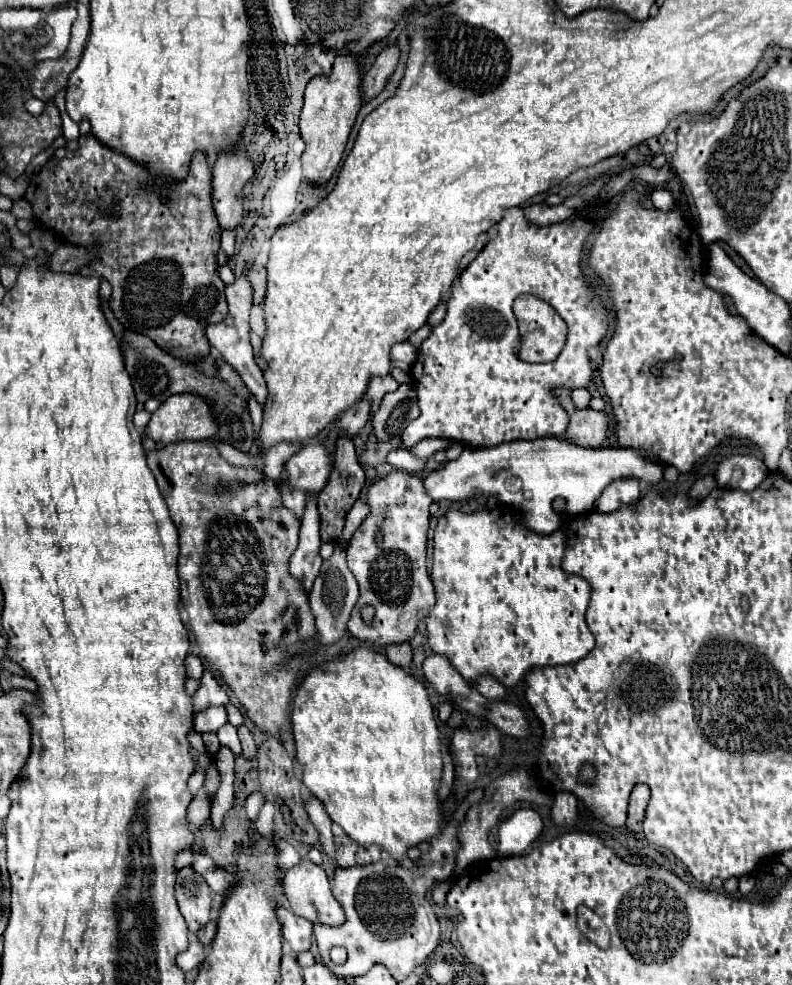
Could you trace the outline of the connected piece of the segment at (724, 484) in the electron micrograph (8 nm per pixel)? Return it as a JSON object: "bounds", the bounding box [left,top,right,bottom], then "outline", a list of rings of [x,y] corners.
{"bounds":[714,454,768,490],"outline":[[[734,454],[724,458],[714,472],[718,488],[724,490],[754,490],[766,478],[768,468],[760,456]]]}

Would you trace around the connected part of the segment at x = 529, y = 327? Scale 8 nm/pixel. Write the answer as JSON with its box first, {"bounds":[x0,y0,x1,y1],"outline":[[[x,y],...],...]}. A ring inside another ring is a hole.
{"bounds":[514,296,566,362],"outline":[[[518,296],[514,302],[514,314],[518,320],[518,328],[522,334],[522,350],[520,358],[524,362],[552,362],[564,348],[566,340],[566,322],[558,316],[558,312],[544,300],[536,296]]]}

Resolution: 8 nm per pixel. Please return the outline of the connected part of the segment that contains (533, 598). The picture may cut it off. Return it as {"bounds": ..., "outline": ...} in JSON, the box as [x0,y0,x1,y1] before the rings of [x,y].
{"bounds":[426,506,594,688],"outline":[[[510,506],[494,509],[484,508],[478,512],[472,512],[472,514],[449,510],[444,516],[438,518],[438,526],[434,530],[434,554],[432,554],[430,580],[436,590],[436,604],[434,604],[432,612],[426,616],[426,636],[428,636],[428,644],[430,644],[432,652],[446,656],[468,684],[474,684],[478,678],[482,678],[486,674],[492,674],[500,684],[504,684],[506,688],[512,688],[520,680],[524,680],[532,668],[578,662],[594,648],[594,636],[584,622],[584,614],[586,614],[588,600],[590,600],[590,584],[584,578],[562,570],[562,554],[566,550],[566,534],[562,530],[556,530],[552,534],[538,534],[538,532],[522,526],[520,520],[522,520],[522,516],[518,514],[518,510],[512,510]]]}

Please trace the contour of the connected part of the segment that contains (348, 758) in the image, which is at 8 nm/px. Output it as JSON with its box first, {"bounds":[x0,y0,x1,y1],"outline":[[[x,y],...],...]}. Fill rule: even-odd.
{"bounds":[292,646,446,860],"outline":[[[360,646],[354,648],[342,656],[338,656],[332,662],[324,662],[320,666],[316,666],[300,684],[294,702],[292,702],[292,732],[294,732],[294,740],[296,740],[296,758],[298,762],[304,766],[304,784],[312,790],[314,796],[318,796],[324,802],[324,808],[328,812],[328,816],[340,824],[346,834],[360,844],[362,848],[370,848],[370,846],[378,846],[380,850],[388,852],[392,858],[400,860],[402,856],[406,856],[408,848],[418,846],[424,840],[434,838],[436,834],[440,834],[440,830],[444,828],[446,820],[442,814],[442,802],[440,802],[440,782],[442,782],[442,768],[444,768],[444,760],[442,760],[442,750],[440,750],[440,732],[434,720],[434,710],[432,704],[428,700],[426,688],[422,682],[418,682],[412,674],[408,674],[404,668],[392,664],[384,654],[376,652],[370,646]]]}

